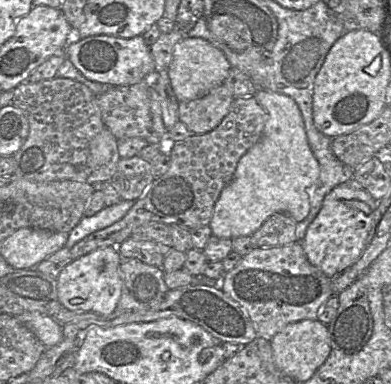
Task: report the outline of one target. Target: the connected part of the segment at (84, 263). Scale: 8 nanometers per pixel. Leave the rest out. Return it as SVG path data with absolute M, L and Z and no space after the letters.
M114 246L98 248L73 260L62 269L56 279L59 302L70 310L111 315L116 310L122 293L122 260L117 247Z

